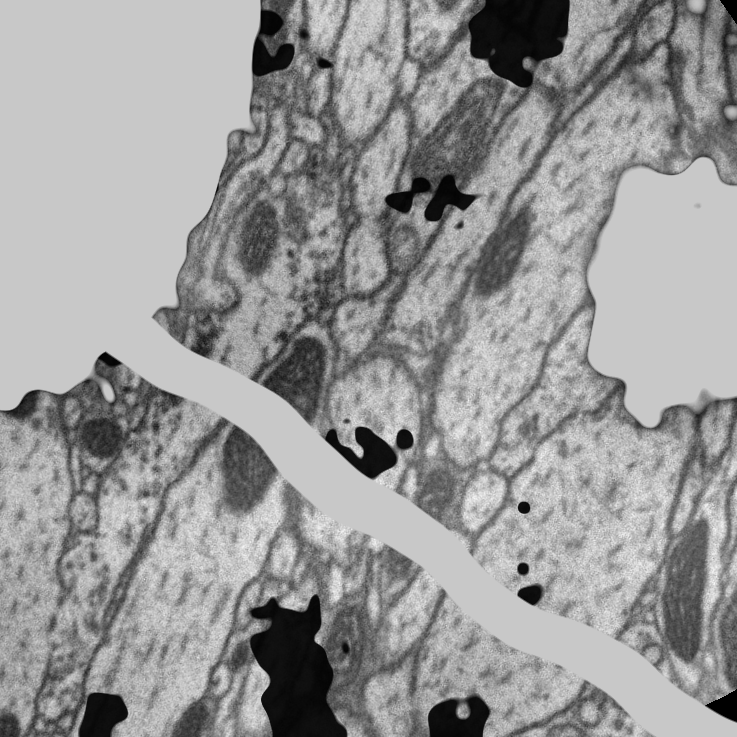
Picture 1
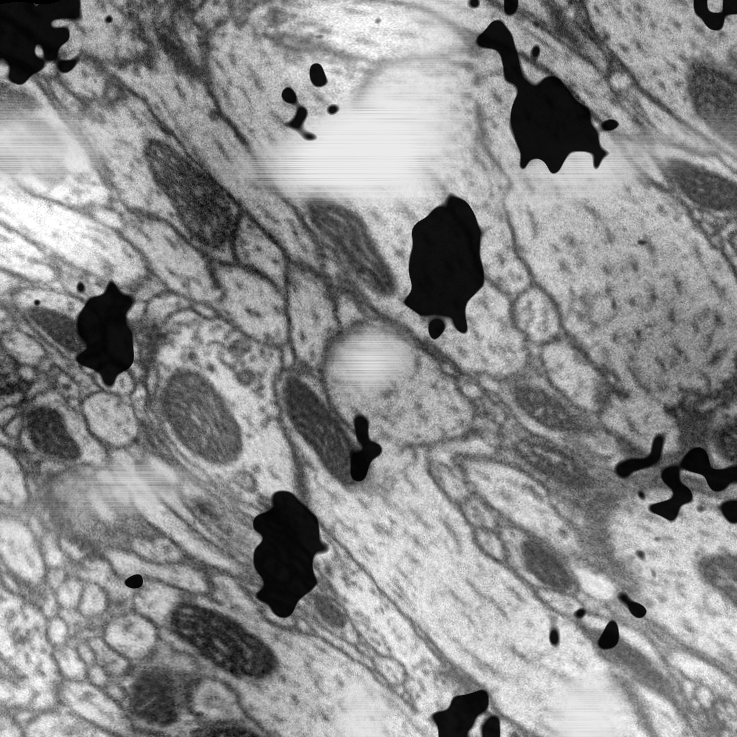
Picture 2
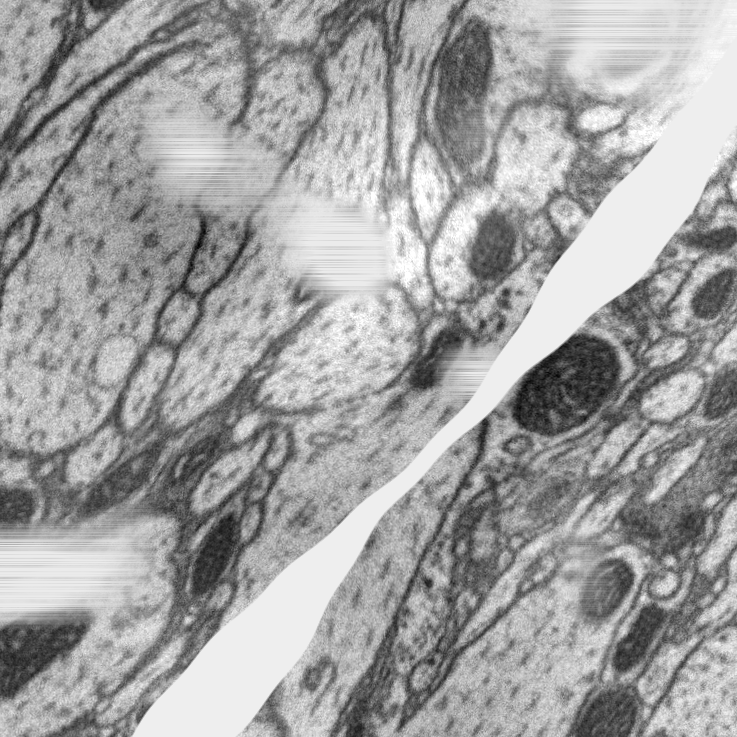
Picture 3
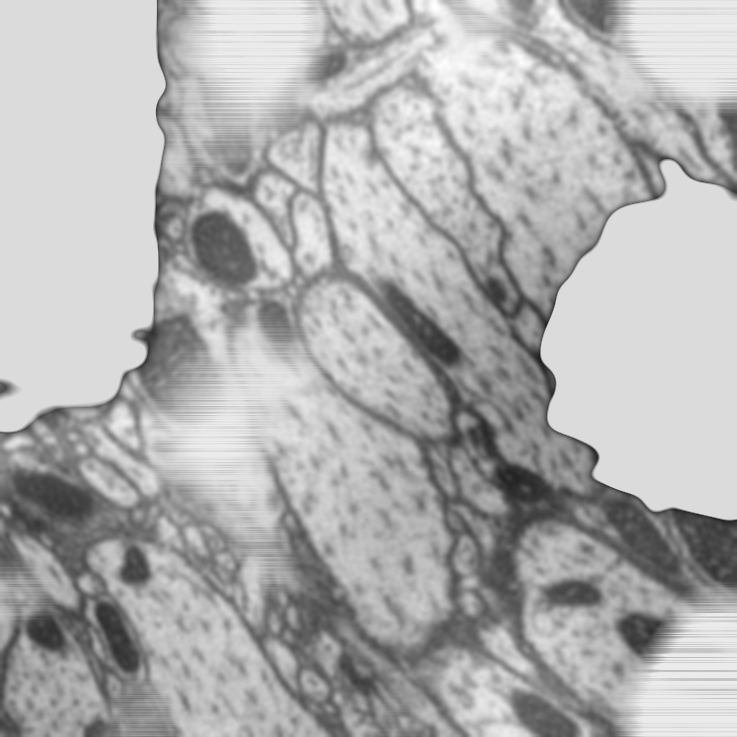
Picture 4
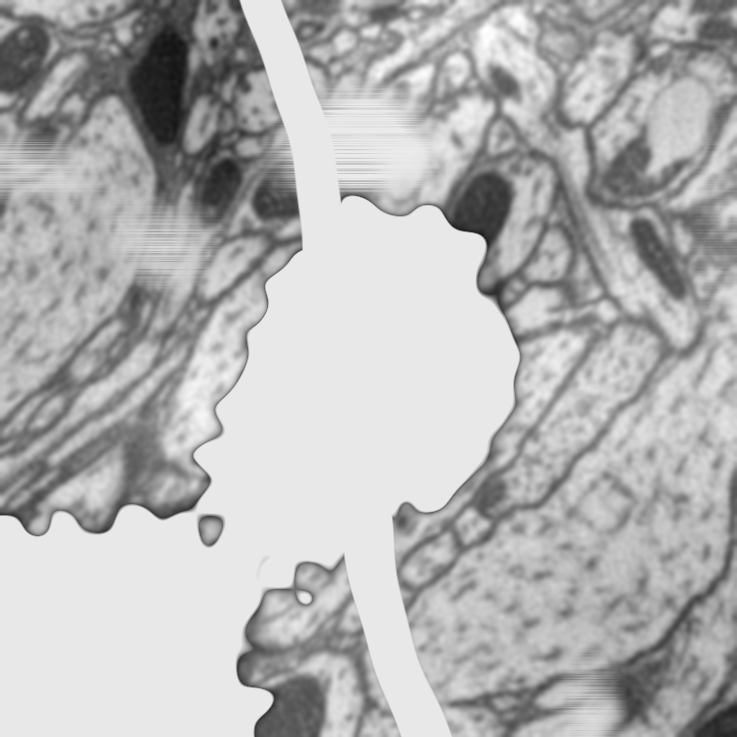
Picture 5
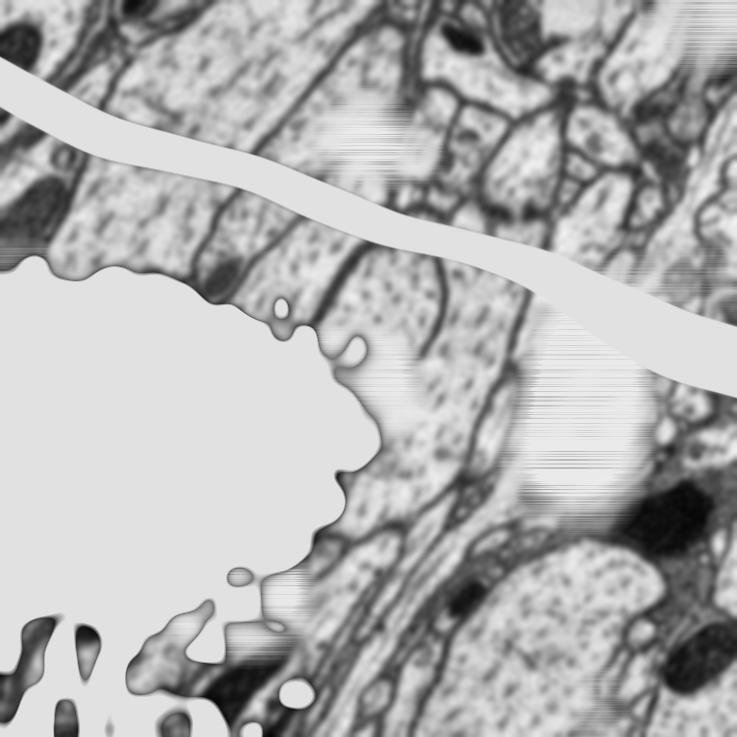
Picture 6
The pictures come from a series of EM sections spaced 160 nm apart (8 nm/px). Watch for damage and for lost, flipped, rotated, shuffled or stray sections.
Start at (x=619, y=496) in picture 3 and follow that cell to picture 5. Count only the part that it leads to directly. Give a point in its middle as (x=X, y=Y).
(x=202, y=120)

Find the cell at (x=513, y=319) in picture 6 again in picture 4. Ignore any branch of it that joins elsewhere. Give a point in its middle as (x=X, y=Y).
(x=360, y=478)

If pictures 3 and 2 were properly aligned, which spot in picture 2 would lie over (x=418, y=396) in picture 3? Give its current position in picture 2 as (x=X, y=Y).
(x=309, y=428)

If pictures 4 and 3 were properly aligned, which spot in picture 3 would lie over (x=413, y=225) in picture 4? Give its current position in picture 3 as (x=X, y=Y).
(x=294, y=193)

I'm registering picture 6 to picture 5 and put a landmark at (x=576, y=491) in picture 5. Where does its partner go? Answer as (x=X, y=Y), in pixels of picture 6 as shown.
(x=204, y=209)

